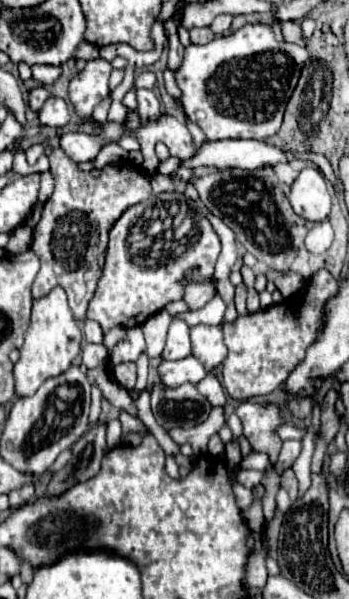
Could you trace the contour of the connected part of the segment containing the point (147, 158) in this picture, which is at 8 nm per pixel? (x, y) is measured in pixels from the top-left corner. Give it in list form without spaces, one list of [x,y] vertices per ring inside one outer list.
[[[128,110],[122,126],[128,130],[130,136],[134,136],[140,142],[140,150],[144,156],[142,172],[150,177],[155,174],[160,164],[155,153],[156,142],[164,142],[170,154],[182,160],[192,158],[196,154],[188,128],[168,114],[162,114],[154,120],[142,120],[138,112]]]

